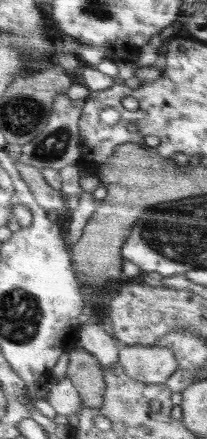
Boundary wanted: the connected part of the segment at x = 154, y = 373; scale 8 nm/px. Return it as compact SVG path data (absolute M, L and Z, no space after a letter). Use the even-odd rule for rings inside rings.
M119 346L119 363L128 377L145 384L159 384L178 370L174 353L166 347Z

